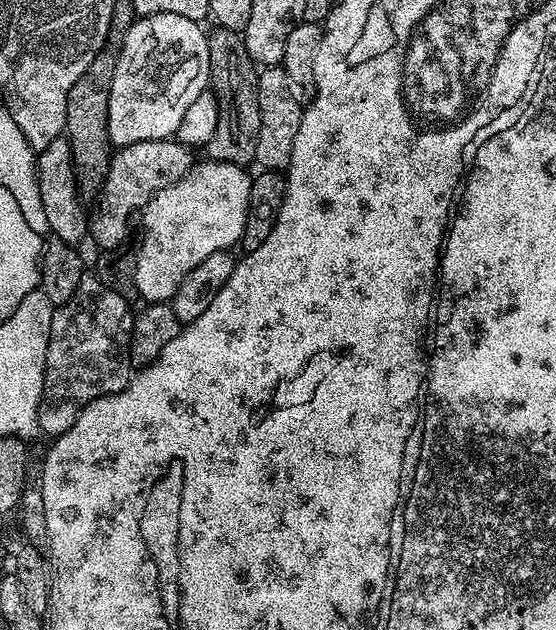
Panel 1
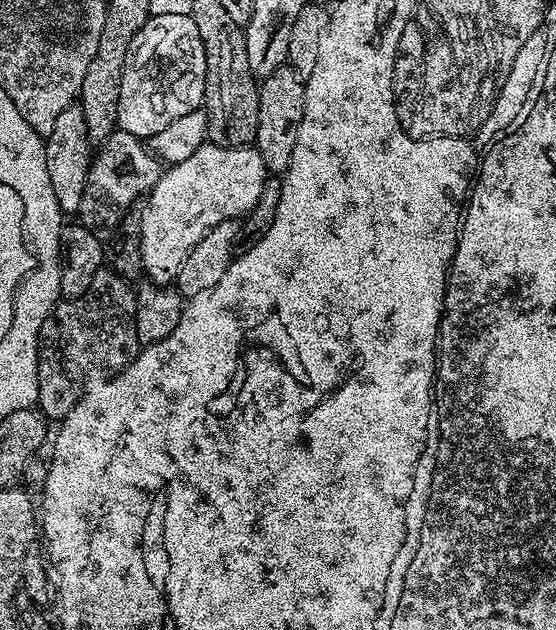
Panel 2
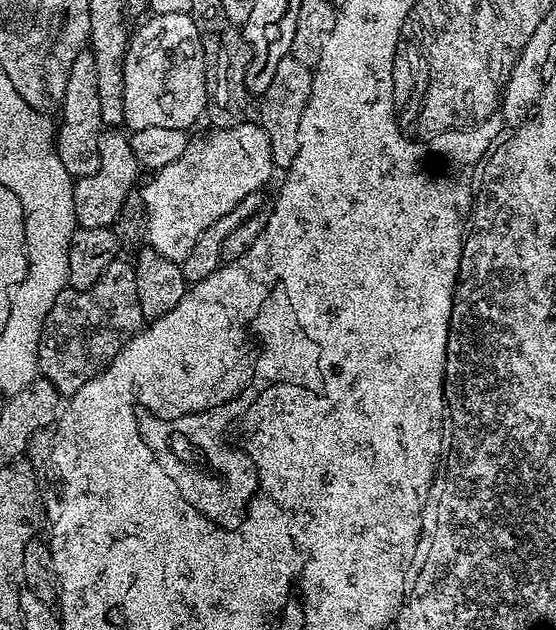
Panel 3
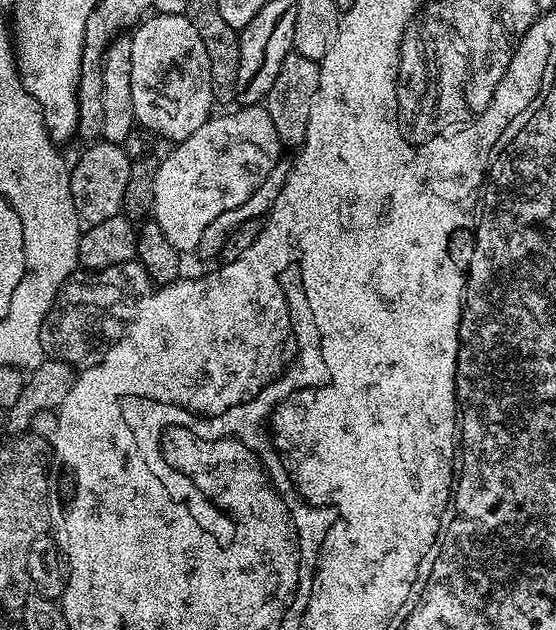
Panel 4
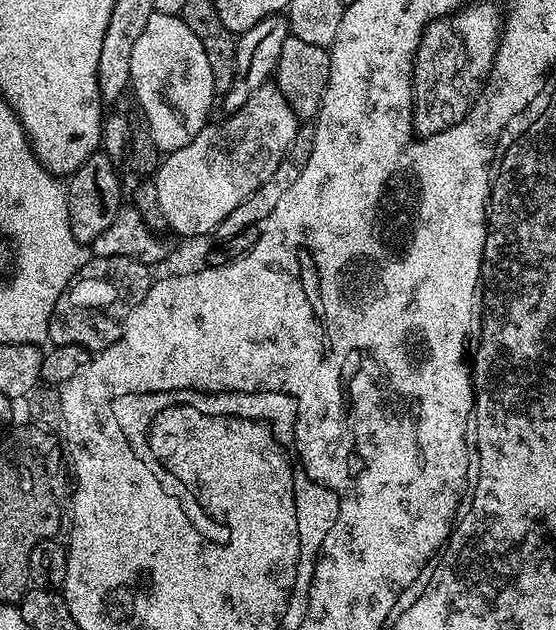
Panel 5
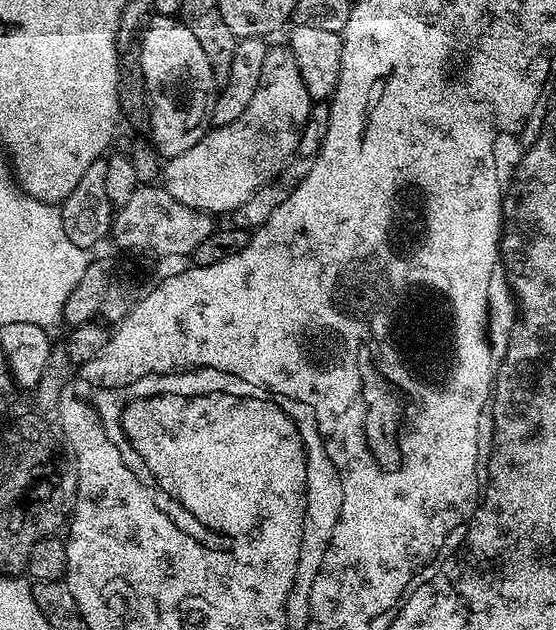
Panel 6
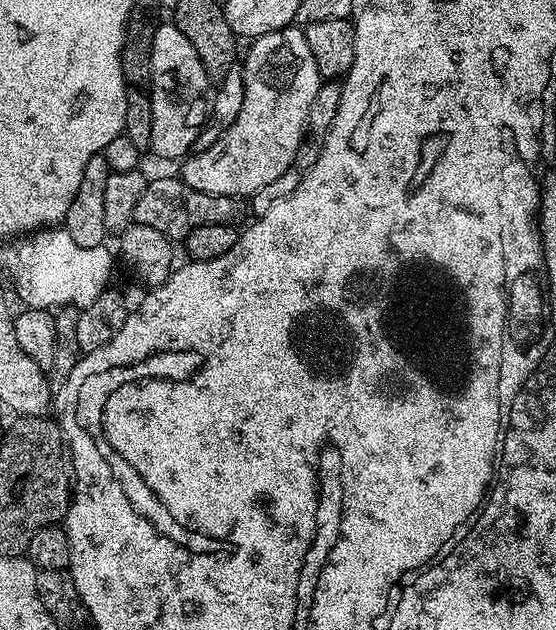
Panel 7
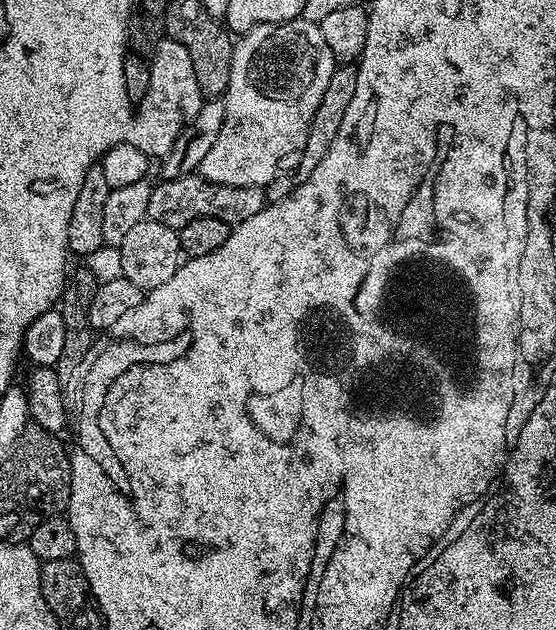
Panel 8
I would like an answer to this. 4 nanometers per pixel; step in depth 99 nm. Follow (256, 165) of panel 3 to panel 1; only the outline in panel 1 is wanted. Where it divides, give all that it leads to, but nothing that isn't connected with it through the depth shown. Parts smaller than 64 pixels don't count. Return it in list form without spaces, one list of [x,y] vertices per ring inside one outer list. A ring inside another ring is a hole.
[[[205,159],[204,164],[200,162],[193,163],[192,169],[184,175],[181,180],[163,188],[154,194],[154,198],[150,198],[150,202],[142,210],[144,216],[144,237],[140,240],[140,248],[136,252],[136,290],[135,295],[141,296],[144,302],[148,304],[163,304],[171,301],[173,294],[182,286],[182,282],[190,274],[190,270],[194,270],[194,266],[198,266],[202,262],[206,262],[206,258],[210,258],[210,254],[215,252],[226,252],[235,249],[235,244],[241,243],[244,235],[244,227],[246,226],[246,210],[248,209],[248,199],[250,198],[250,186],[252,185],[252,176],[249,175],[241,165],[231,164],[230,162],[218,162],[217,160]]]

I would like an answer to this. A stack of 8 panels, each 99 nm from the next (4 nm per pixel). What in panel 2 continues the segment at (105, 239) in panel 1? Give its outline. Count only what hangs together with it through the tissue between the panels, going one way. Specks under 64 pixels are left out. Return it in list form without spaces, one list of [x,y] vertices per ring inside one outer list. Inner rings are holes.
[[[119,130],[111,132],[95,149],[92,164],[88,167],[86,190],[82,190],[82,206],[78,213],[79,223],[101,238],[115,232],[128,207],[147,197],[158,183],[161,171],[161,162],[152,155],[141,137]]]

